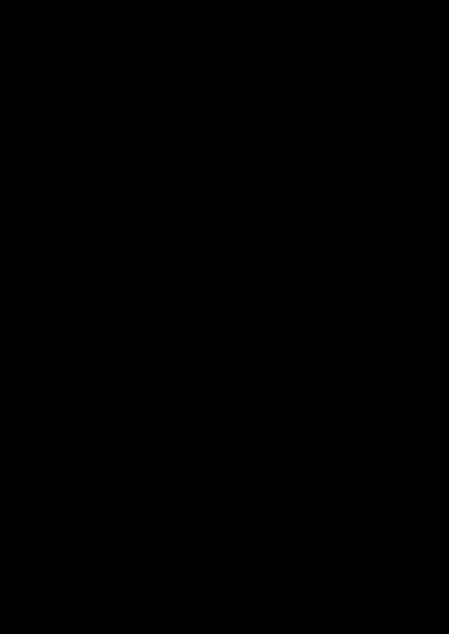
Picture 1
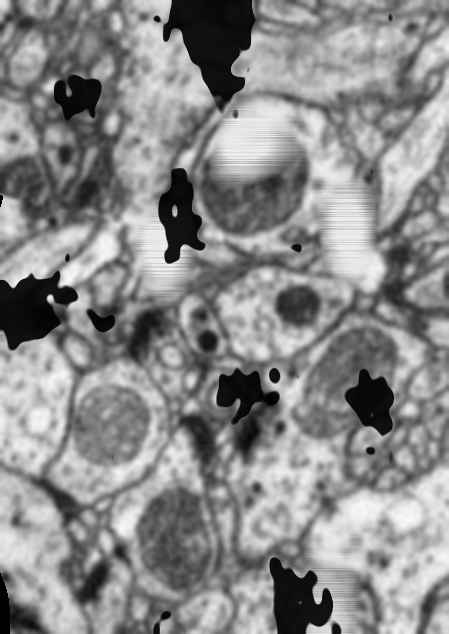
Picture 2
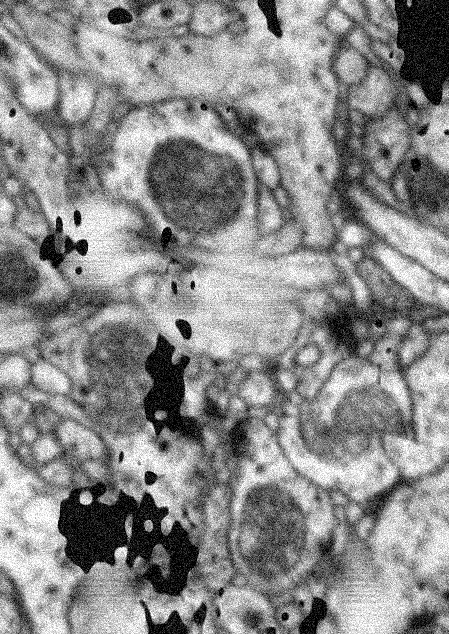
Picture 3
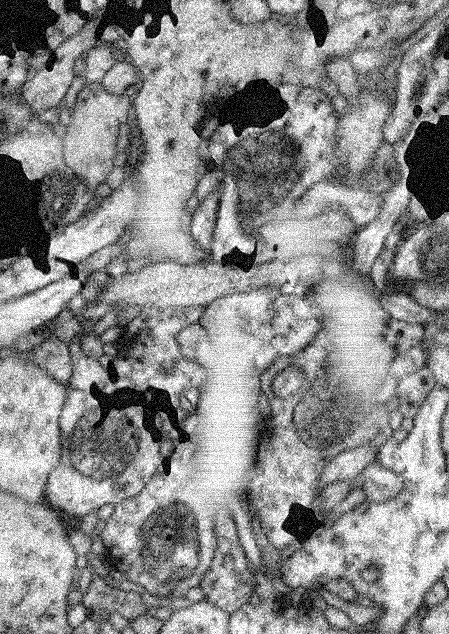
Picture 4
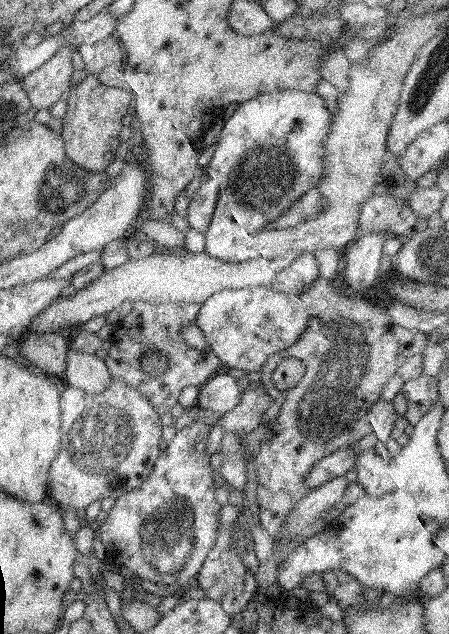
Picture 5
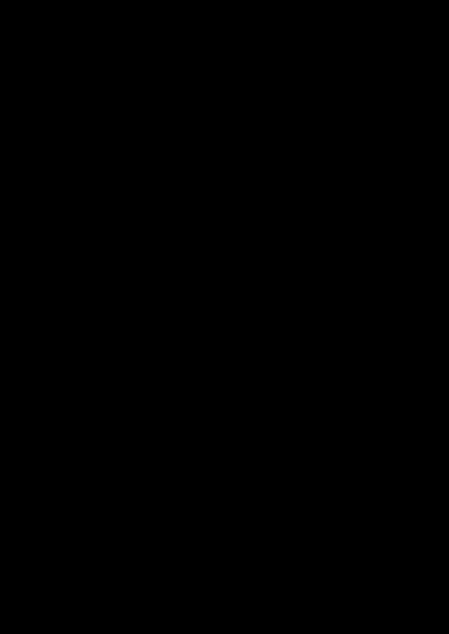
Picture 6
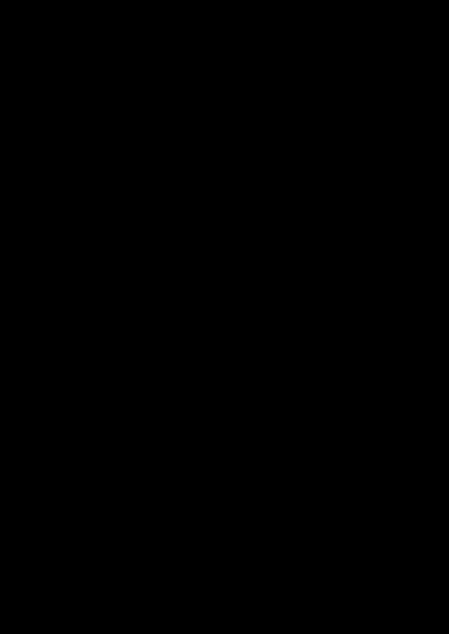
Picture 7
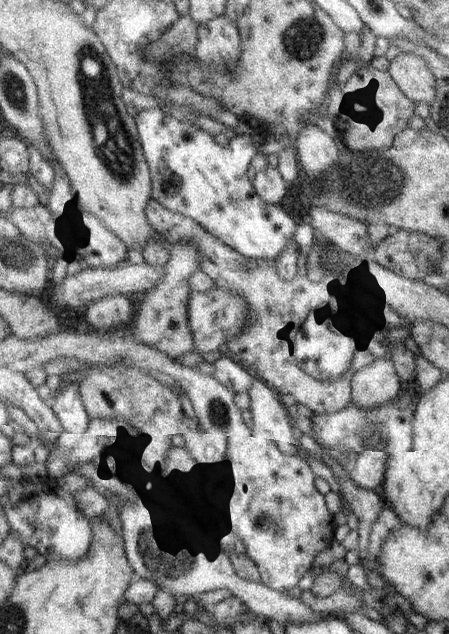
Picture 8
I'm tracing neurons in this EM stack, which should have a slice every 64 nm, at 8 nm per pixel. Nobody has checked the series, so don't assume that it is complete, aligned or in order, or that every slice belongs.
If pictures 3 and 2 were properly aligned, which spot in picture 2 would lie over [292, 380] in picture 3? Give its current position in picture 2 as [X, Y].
[188, 382]

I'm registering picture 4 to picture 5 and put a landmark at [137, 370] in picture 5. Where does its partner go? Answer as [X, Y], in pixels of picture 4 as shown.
[138, 375]

